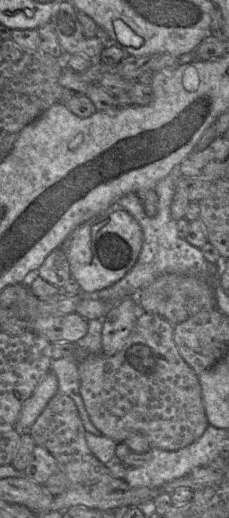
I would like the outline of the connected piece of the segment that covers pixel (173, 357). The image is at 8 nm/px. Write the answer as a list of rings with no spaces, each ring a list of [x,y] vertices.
[[[141,312],[125,345],[112,356],[82,353],[76,342],[51,345],[53,360],[75,358],[78,361],[80,394],[91,422],[101,435],[121,442],[134,434],[142,434],[149,440],[151,448],[172,451],[193,443],[209,426],[199,376],[181,357],[174,341],[173,329],[174,326],[166,320]]]

